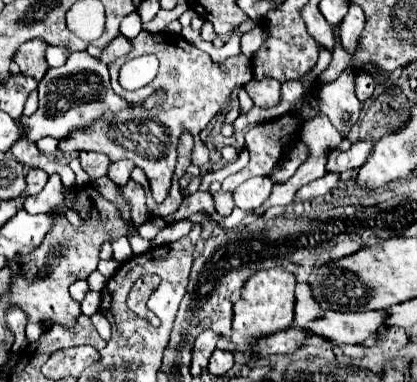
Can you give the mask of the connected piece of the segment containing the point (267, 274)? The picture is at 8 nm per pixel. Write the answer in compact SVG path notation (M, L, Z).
M270 268L260 270L252 274L244 288L242 298L234 304L234 322L232 322L232 342L236 346L236 352L242 354L248 362L258 358L256 344L258 340L264 340L272 336L278 330L288 330L294 322L294 286L296 280L290 272L282 268Z

